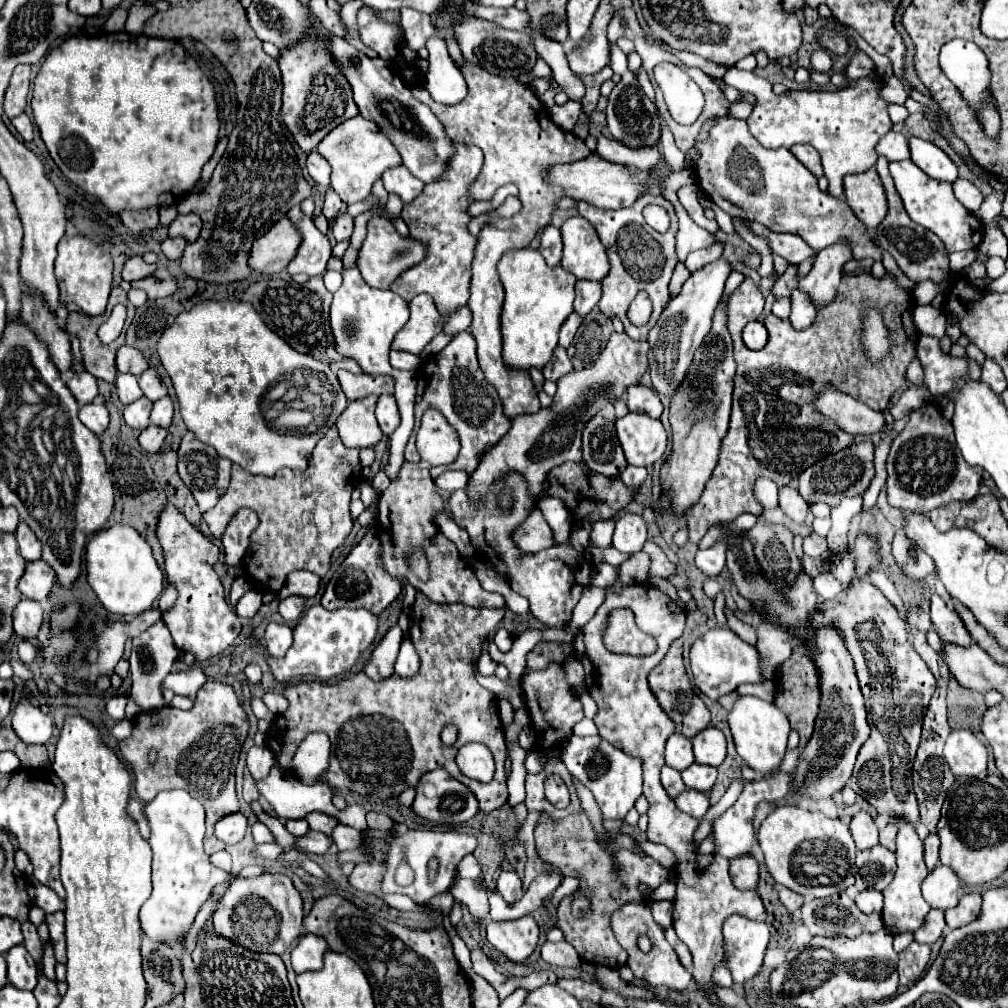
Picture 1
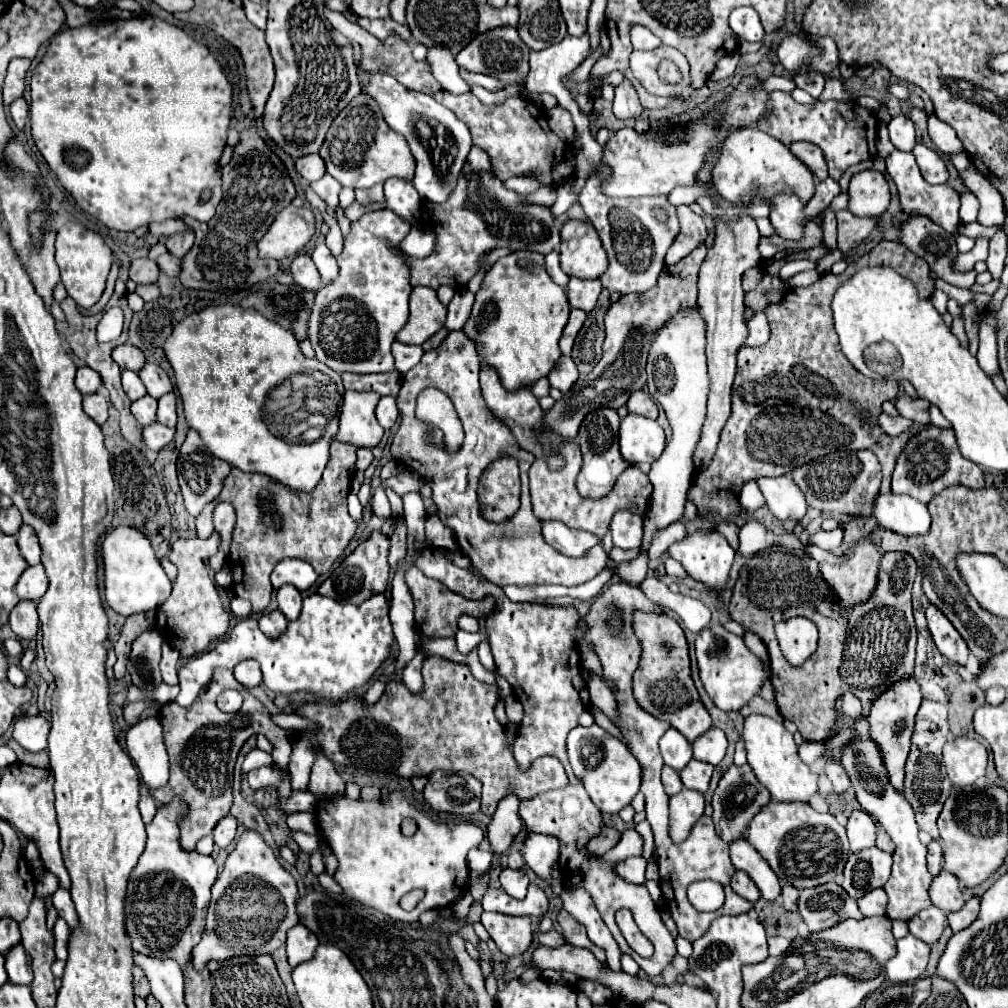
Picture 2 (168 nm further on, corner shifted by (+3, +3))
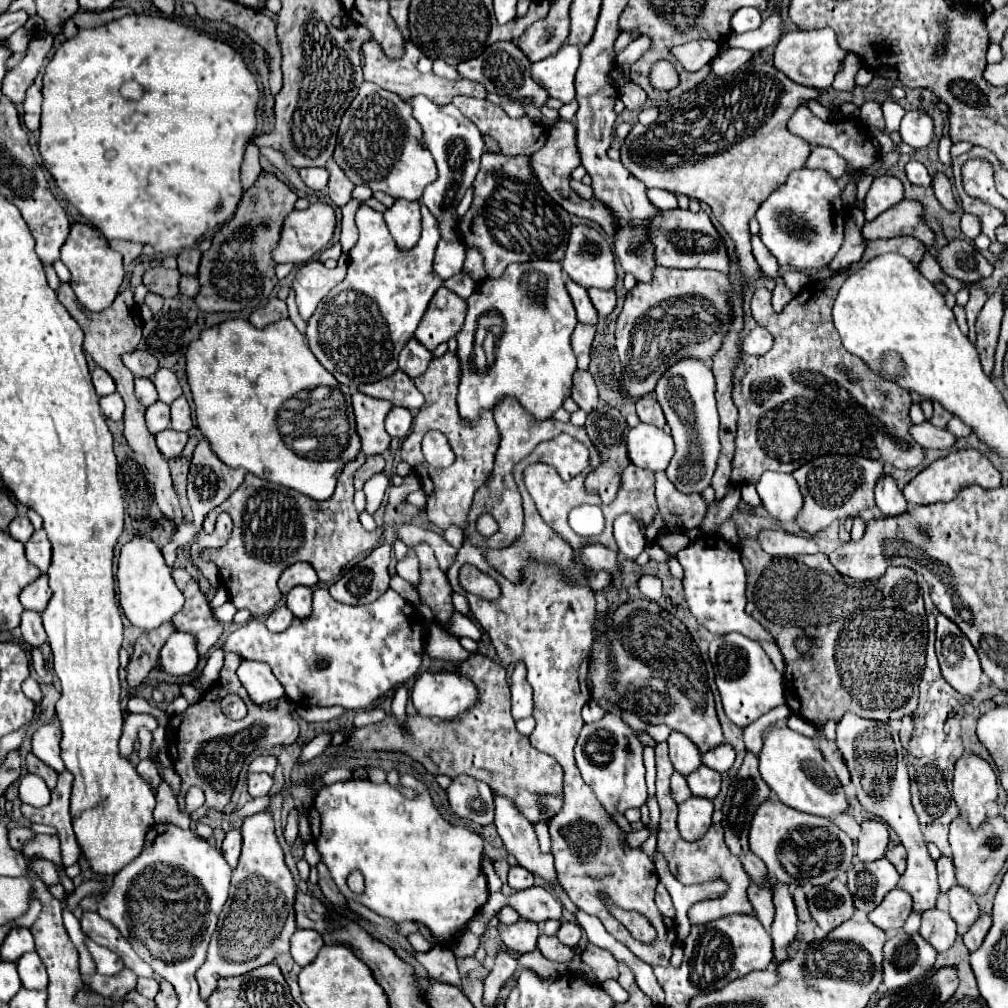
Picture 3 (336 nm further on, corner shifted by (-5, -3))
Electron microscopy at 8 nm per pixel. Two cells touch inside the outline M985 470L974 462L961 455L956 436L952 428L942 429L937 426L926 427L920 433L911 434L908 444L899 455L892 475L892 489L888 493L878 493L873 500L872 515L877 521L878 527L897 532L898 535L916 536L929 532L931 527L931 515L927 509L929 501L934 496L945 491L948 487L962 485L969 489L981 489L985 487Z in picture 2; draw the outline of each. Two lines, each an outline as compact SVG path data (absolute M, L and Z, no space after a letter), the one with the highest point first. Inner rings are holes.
M926 427L920 433L911 434L908 444L899 455L892 475L892 493L905 494L928 505L934 496L948 487L962 485L969 489L985 487L985 470L961 455L952 428Z
M878 493L873 500L872 515L878 527L898 535L916 536L929 532L931 515L927 505L905 494Z

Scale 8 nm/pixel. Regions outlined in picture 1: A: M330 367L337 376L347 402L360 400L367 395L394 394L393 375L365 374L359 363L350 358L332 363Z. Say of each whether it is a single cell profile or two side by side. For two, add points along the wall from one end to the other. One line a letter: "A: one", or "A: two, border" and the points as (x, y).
A: two, border (335, 373), (340, 368), (345, 368), (356, 374), (364, 374)

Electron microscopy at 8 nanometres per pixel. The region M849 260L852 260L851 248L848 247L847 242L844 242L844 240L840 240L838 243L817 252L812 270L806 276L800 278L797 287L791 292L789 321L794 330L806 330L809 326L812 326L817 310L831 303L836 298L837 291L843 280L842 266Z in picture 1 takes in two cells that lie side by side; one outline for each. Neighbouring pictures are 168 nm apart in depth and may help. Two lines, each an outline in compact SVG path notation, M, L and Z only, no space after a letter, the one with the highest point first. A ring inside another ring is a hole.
M844 240L817 252L812 270L797 283L797 289L808 295L815 310L836 298L843 280L842 266L849 260L852 260L851 248Z
M797 287L791 293L791 313L789 316L791 326L794 330L806 330L812 326L817 310L813 307L808 295L799 291Z

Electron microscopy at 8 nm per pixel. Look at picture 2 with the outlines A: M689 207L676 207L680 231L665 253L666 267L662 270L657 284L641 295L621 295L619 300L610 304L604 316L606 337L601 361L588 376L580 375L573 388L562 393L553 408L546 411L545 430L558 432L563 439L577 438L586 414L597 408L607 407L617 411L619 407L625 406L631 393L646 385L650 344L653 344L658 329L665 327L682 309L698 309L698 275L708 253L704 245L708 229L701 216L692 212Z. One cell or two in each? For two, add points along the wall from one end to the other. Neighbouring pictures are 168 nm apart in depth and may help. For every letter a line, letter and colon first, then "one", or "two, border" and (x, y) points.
A: two, border (703, 245), (694, 248), (673, 265), (666, 266)

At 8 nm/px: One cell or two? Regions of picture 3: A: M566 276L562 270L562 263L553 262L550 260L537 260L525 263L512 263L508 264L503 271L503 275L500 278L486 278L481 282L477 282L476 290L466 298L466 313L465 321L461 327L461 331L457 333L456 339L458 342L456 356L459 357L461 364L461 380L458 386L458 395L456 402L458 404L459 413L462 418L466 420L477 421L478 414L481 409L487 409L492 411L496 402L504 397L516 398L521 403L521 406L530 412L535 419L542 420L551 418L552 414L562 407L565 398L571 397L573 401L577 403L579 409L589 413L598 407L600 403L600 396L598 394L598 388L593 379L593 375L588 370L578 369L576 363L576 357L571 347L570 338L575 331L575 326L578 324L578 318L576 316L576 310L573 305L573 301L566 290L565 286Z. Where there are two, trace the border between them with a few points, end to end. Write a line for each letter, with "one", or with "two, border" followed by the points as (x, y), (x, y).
A: two, border (578, 369), (571, 377), (570, 396)

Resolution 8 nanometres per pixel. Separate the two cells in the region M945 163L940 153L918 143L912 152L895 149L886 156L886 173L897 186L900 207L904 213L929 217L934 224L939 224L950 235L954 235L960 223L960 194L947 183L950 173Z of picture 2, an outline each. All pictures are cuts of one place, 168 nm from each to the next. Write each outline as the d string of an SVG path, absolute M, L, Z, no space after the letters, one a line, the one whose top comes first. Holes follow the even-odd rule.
M920 143L916 144L912 153L926 182L934 185L947 183L950 173L940 153Z
M895 149L886 156L886 165L886 173L897 186L900 207L904 213L910 216L918 214L929 217L934 224L942 226L950 235L956 234L957 225L960 223L960 194L953 187L948 183L934 185L926 182L912 152Z

